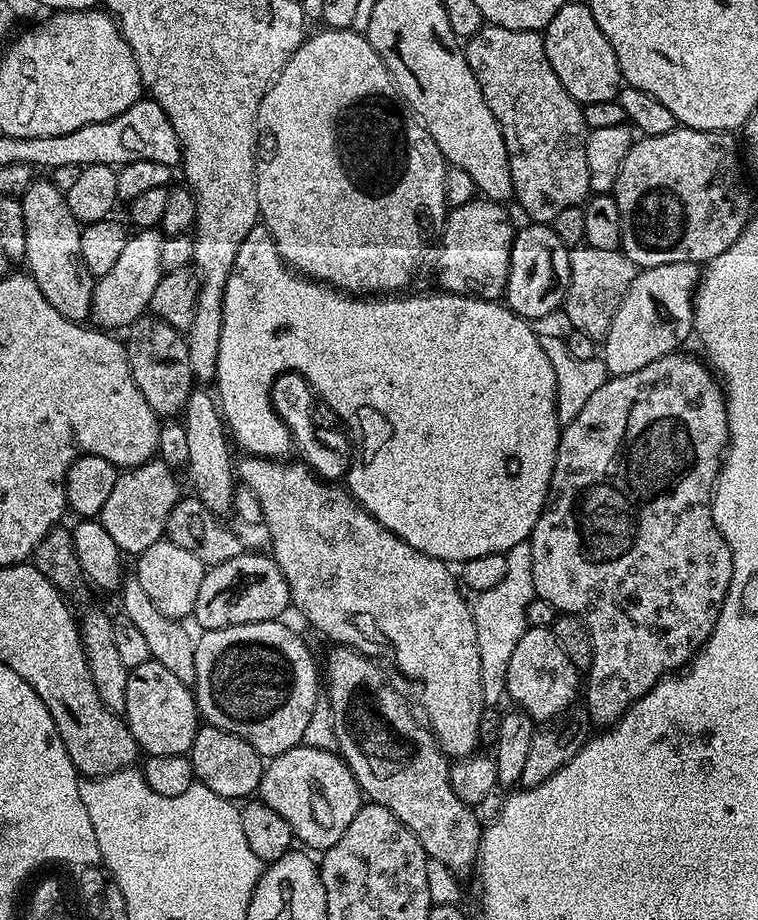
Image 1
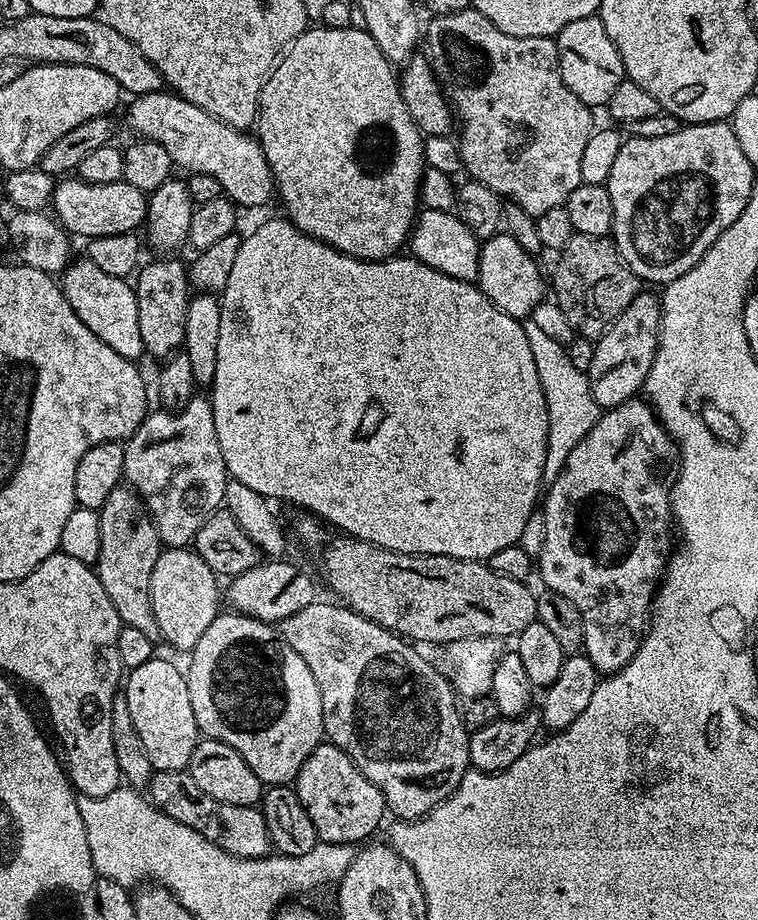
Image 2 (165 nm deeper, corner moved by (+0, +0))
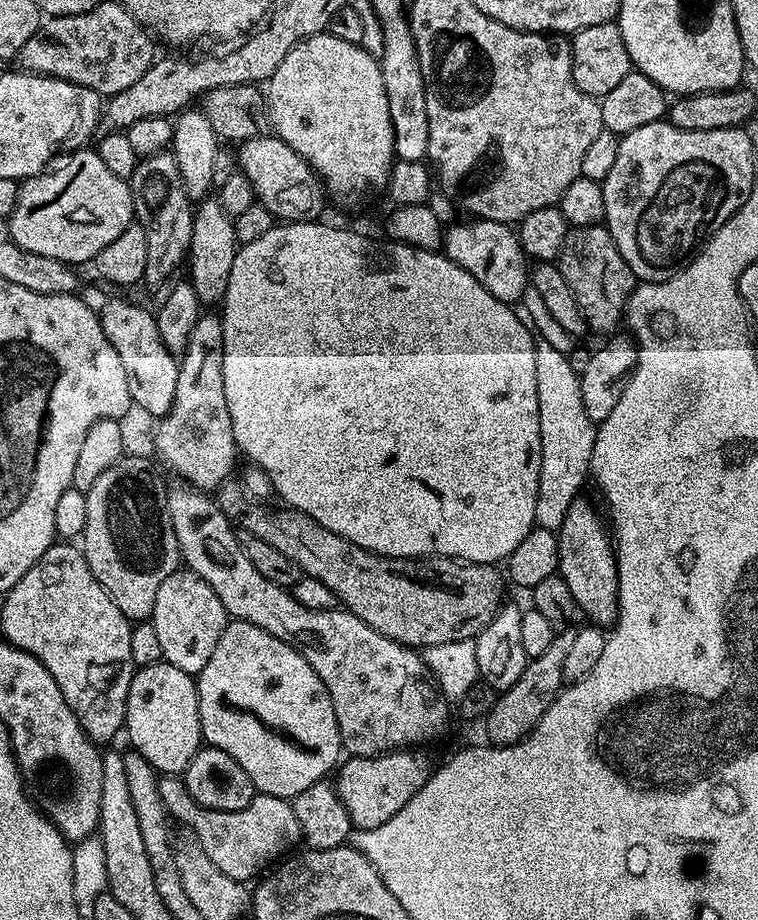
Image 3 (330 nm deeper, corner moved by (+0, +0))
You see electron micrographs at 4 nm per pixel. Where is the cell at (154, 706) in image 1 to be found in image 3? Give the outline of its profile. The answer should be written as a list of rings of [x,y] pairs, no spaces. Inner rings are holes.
[[[167,662],[151,664],[145,668],[136,668],[132,673],[124,728],[128,732],[131,751],[142,754],[150,766],[154,766],[160,774],[180,774],[188,767],[194,754],[202,747],[200,735],[200,715],[198,714],[198,694],[195,679],[189,673],[178,670],[178,666]]]

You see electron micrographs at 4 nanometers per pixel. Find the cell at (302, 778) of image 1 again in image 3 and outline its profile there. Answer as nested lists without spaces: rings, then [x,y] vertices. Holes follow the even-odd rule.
[[[397,750],[381,752],[378,756],[349,755],[348,761],[345,759],[339,765],[334,787],[342,806],[346,806],[346,814],[350,814],[353,829],[369,830],[382,826],[382,822],[390,822],[390,818],[394,818],[394,814],[422,790],[434,768],[428,765],[426,757],[416,754],[412,750]]]

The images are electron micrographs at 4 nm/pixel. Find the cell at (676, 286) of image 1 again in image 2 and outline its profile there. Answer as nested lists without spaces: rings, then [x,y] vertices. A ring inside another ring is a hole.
[[[642,290],[618,314],[604,335],[595,341],[594,362],[590,362],[588,381],[594,394],[594,402],[602,410],[618,406],[633,399],[643,389],[644,380],[650,374],[650,366],[656,357],[656,342],[660,338],[660,296],[651,296]]]

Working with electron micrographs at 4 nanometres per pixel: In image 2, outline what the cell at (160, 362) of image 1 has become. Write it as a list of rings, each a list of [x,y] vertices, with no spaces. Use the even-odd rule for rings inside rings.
[[[152,258],[135,273],[134,287],[138,302],[138,330],[142,333],[142,346],[150,357],[175,356],[184,347],[186,310],[190,299],[188,269],[185,261],[176,258]]]

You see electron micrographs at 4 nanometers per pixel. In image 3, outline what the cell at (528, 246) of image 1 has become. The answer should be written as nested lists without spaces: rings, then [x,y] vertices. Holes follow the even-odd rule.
[[[468,218],[465,224],[456,224],[445,231],[443,255],[453,260],[462,270],[472,275],[494,298],[509,306],[523,301],[530,287],[530,264],[526,259],[519,235],[509,225],[493,220]]]

